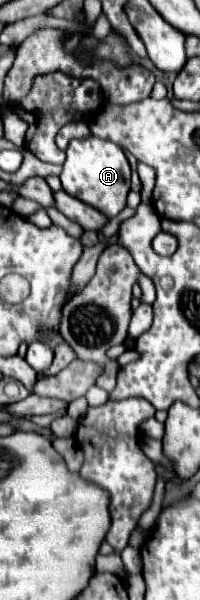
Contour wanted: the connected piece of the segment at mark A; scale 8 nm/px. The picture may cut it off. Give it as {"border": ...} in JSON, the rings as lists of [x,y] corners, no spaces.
{"border":[[[90,135],[88,139],[70,141],[66,149],[66,163],[60,173],[62,189],[82,203],[98,209],[108,219],[116,217],[126,207],[126,197],[130,193],[130,165],[124,151],[106,139]]]}

